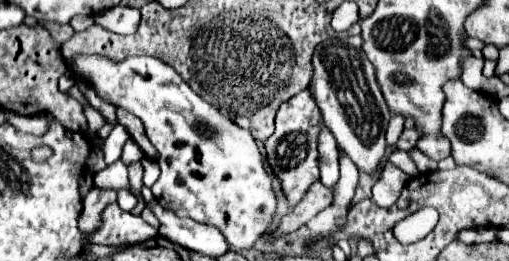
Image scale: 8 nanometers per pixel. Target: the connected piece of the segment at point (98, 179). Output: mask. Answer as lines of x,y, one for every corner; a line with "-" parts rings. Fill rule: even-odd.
118,160
116,164
108,166
106,170
94,174
94,188
114,188
120,190
122,186
128,188
128,170
126,166

